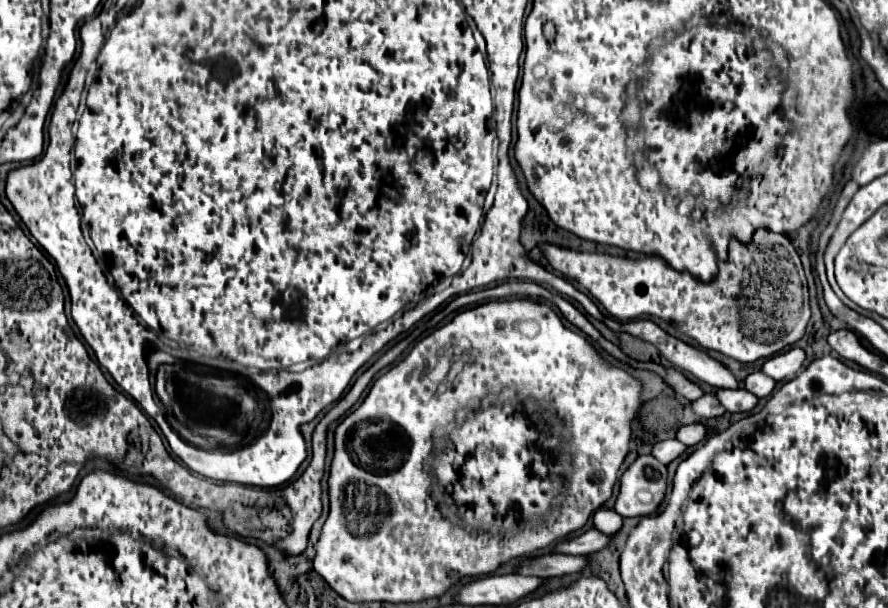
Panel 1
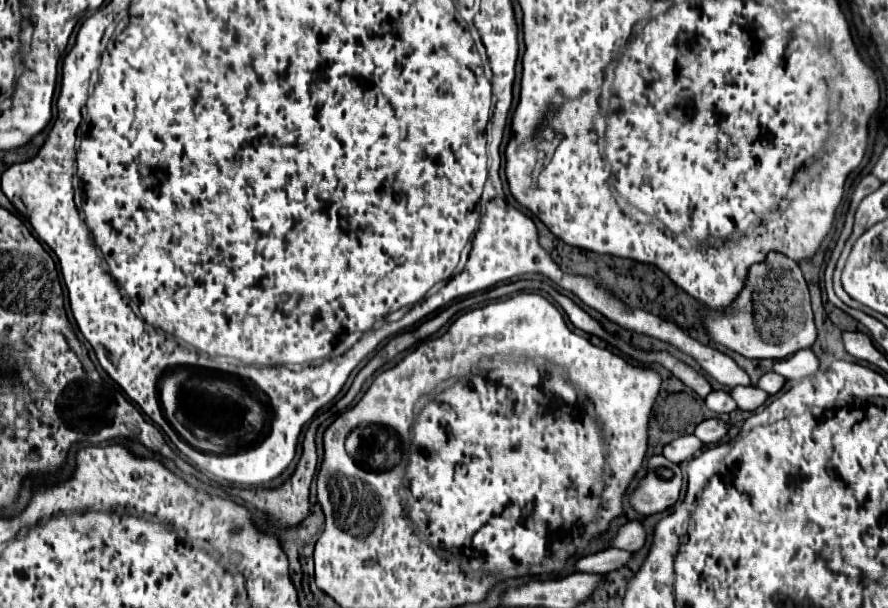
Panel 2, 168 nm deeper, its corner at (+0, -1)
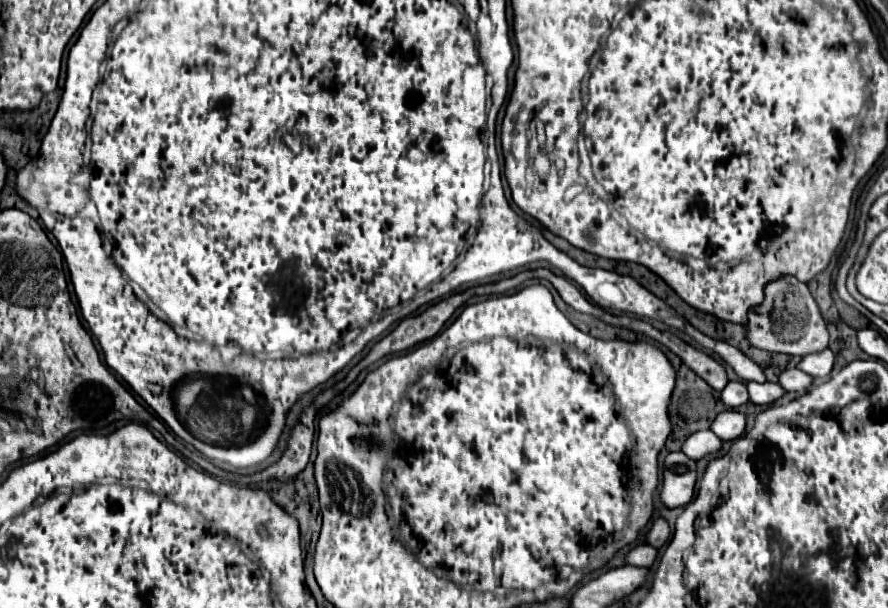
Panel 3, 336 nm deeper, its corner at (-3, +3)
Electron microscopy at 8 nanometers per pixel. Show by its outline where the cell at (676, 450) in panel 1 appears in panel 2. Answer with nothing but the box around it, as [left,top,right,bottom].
[663,435,703,463]

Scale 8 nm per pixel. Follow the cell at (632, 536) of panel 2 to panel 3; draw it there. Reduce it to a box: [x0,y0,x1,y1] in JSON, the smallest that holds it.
[648,519,670,549]

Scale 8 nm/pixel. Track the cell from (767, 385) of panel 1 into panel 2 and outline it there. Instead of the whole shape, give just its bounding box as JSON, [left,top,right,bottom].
[757,371,785,395]

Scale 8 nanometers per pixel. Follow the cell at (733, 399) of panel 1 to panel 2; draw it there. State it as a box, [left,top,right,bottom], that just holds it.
[731,387,769,411]

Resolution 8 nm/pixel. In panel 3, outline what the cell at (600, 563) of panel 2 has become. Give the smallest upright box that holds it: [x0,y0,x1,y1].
[626,545,658,567]

